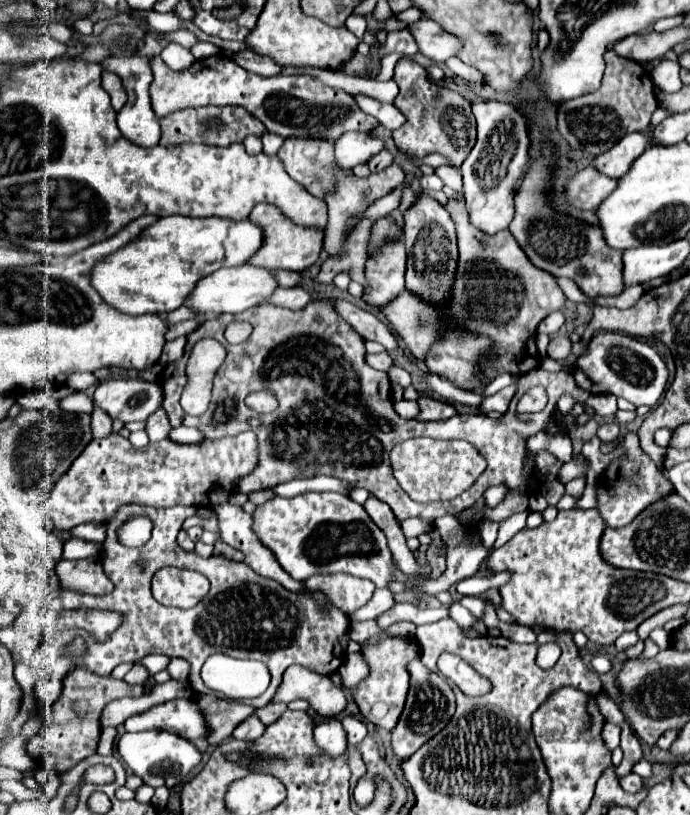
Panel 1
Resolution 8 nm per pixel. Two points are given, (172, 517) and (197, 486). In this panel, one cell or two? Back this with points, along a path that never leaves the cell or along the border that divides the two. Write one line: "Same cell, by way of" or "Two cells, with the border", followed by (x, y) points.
Two cells, with the border (118, 512), (119, 508), (125, 504), (144, 504), (153, 508), (168, 508), (182, 504), (197, 505), (202, 508)

